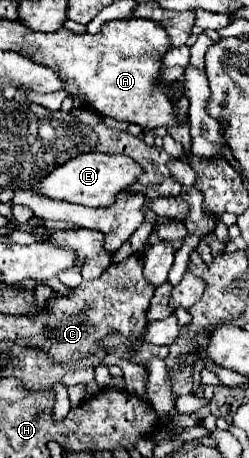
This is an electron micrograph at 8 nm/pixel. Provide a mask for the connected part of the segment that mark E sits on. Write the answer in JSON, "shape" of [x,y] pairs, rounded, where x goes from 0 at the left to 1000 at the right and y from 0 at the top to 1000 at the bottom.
{"shape":[[[345,332],[313,336],[305,345],[257,354],[249,362],[217,367],[153,406],[153,419],[209,432],[209,437],[265,437],[289,445],[369,450],[369,454],[426,454],[474,432],[474,424],[522,410],[570,384],[578,362],[530,349],[506,336],[410,336],[410,332]]]}

